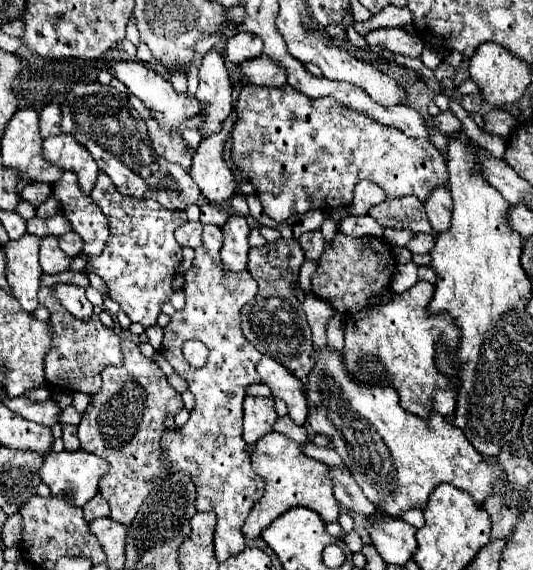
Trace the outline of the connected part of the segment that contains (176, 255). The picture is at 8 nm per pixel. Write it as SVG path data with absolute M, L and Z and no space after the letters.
M102 173L90 193L92 201L102 209L110 225L110 237L98 257L88 259L88 271L102 277L110 299L120 303L130 321L140 325L154 325L160 315L160 303L174 293L172 277L182 263L182 247L174 239L174 231L188 221L186 211L160 209L156 201L140 201L116 193L110 177Z

